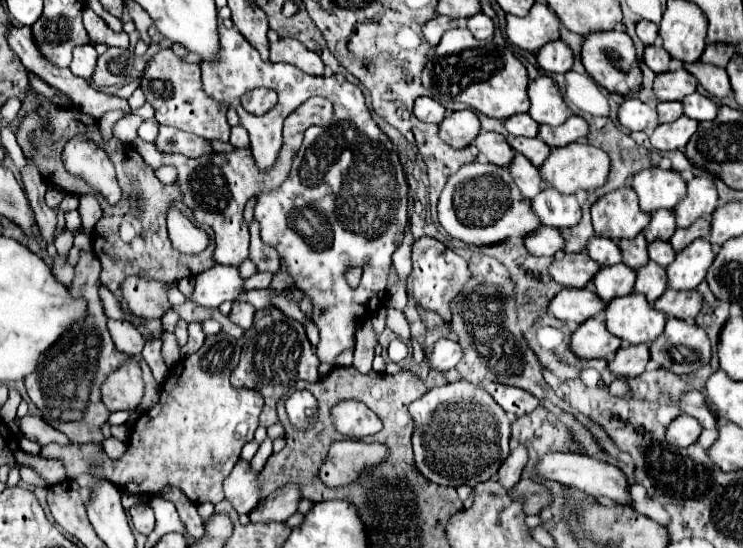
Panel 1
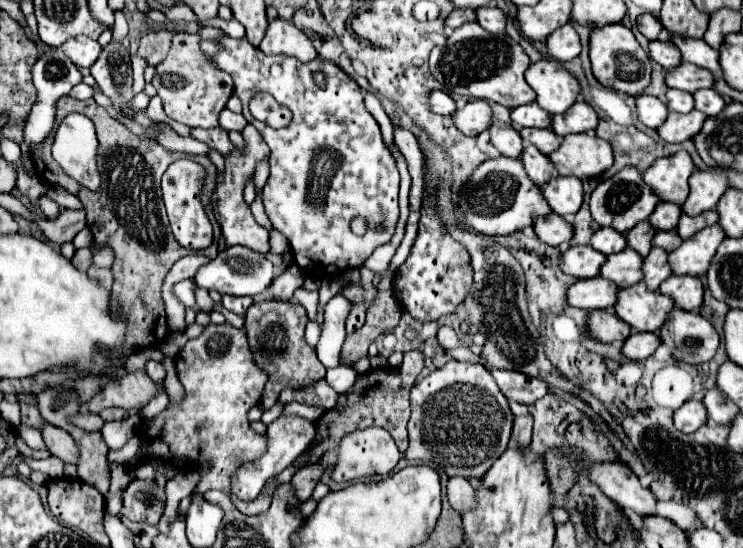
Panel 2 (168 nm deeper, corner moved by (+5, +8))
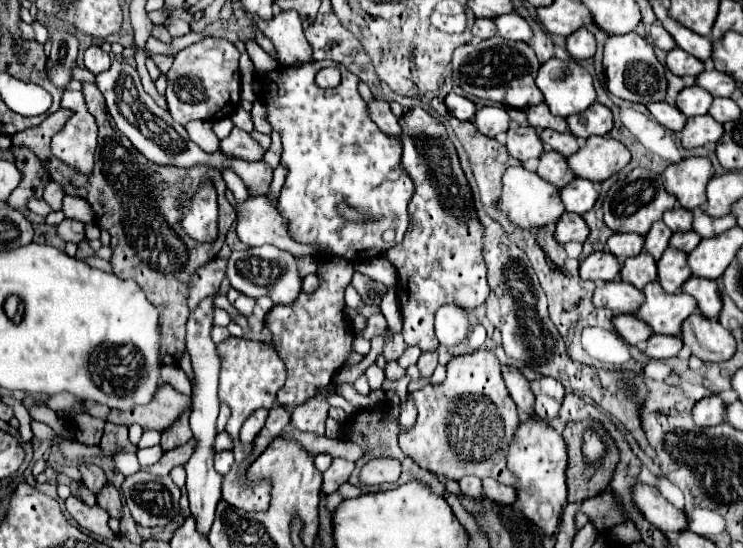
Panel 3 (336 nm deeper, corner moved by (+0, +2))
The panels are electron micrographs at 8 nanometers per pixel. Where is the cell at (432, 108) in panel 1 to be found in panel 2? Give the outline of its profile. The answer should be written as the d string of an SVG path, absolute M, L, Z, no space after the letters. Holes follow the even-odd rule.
M432 91L428 97L430 109L438 115L452 115L456 111L456 103L452 97L448 97L444 91Z

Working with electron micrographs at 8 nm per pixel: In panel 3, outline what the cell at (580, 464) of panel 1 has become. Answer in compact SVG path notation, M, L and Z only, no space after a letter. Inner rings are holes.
M637 483L633 489L635 505L645 513L645 517L659 527L661 531L685 531L687 529L687 515L683 509L677 509L669 503L659 489Z

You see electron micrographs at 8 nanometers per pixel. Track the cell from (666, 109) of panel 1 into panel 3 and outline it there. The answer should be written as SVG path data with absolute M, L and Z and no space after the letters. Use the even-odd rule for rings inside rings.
M697 85L685 87L677 97L677 107L687 117L707 115L711 103L713 103L713 95L709 95L709 91L705 91L703 87L697 87Z

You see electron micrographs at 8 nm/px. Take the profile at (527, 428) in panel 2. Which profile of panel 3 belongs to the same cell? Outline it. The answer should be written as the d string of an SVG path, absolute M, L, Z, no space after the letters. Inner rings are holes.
M505 369L503 379L505 379L507 391L513 397L519 413L533 415L535 413L535 395L529 387L529 381L523 377L523 373L519 369Z

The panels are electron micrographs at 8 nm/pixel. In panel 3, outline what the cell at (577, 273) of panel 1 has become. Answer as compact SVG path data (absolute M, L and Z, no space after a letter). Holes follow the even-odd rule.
M607 251L591 253L579 267L579 275L591 281L613 281L621 271L621 261Z

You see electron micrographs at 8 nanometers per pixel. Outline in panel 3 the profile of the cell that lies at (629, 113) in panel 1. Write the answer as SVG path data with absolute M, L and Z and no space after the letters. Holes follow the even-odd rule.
M665 101L661 103L649 103L647 109L653 113L653 117L667 129L671 131L681 131L685 127L685 121L687 117L675 107L675 105L669 105Z

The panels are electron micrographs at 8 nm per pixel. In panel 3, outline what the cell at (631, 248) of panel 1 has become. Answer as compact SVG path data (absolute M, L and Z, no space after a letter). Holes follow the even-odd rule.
M663 221L653 223L653 227L649 229L649 233L645 235L645 251L653 255L653 259L661 259L663 251L669 245L673 231L669 231L669 227Z

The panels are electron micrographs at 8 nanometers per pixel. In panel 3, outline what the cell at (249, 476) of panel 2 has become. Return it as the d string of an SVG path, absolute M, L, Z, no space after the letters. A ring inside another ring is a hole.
M329 383L329 387L321 387L313 399L307 399L303 405L293 409L291 423L301 431L313 431L317 435L325 435L325 419L329 411L327 397L337 391L337 383Z

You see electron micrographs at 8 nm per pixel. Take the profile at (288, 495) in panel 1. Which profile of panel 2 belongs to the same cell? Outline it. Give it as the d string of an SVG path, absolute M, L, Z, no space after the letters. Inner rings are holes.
M306 465L292 477L290 487L292 487L292 493L296 493L296 499L300 499L300 501L308 501L310 499L312 489L318 483L322 471L324 469L318 467L318 465Z

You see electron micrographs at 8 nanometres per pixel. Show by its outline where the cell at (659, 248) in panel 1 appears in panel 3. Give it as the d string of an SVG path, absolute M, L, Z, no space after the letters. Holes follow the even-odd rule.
M685 231L685 233L673 233L669 245L675 249L681 249L685 253L691 253L699 245L701 237L695 231Z

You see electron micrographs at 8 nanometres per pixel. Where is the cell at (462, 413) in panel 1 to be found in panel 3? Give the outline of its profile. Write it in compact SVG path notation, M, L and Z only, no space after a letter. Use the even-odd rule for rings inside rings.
M479 349L453 357L447 363L447 379L441 385L427 385L409 393L409 397L417 407L417 421L409 431L401 433L399 447L421 469L445 475L453 481L475 475L479 479L493 477L505 485L517 483L507 469L505 451L519 425L519 417L493 351Z

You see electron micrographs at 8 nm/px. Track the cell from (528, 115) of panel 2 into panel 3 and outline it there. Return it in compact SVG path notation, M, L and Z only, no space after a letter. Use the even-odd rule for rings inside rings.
M545 103L533 105L527 109L527 119L535 129L555 129L555 131L567 131L567 121L561 117L551 115L549 107Z

